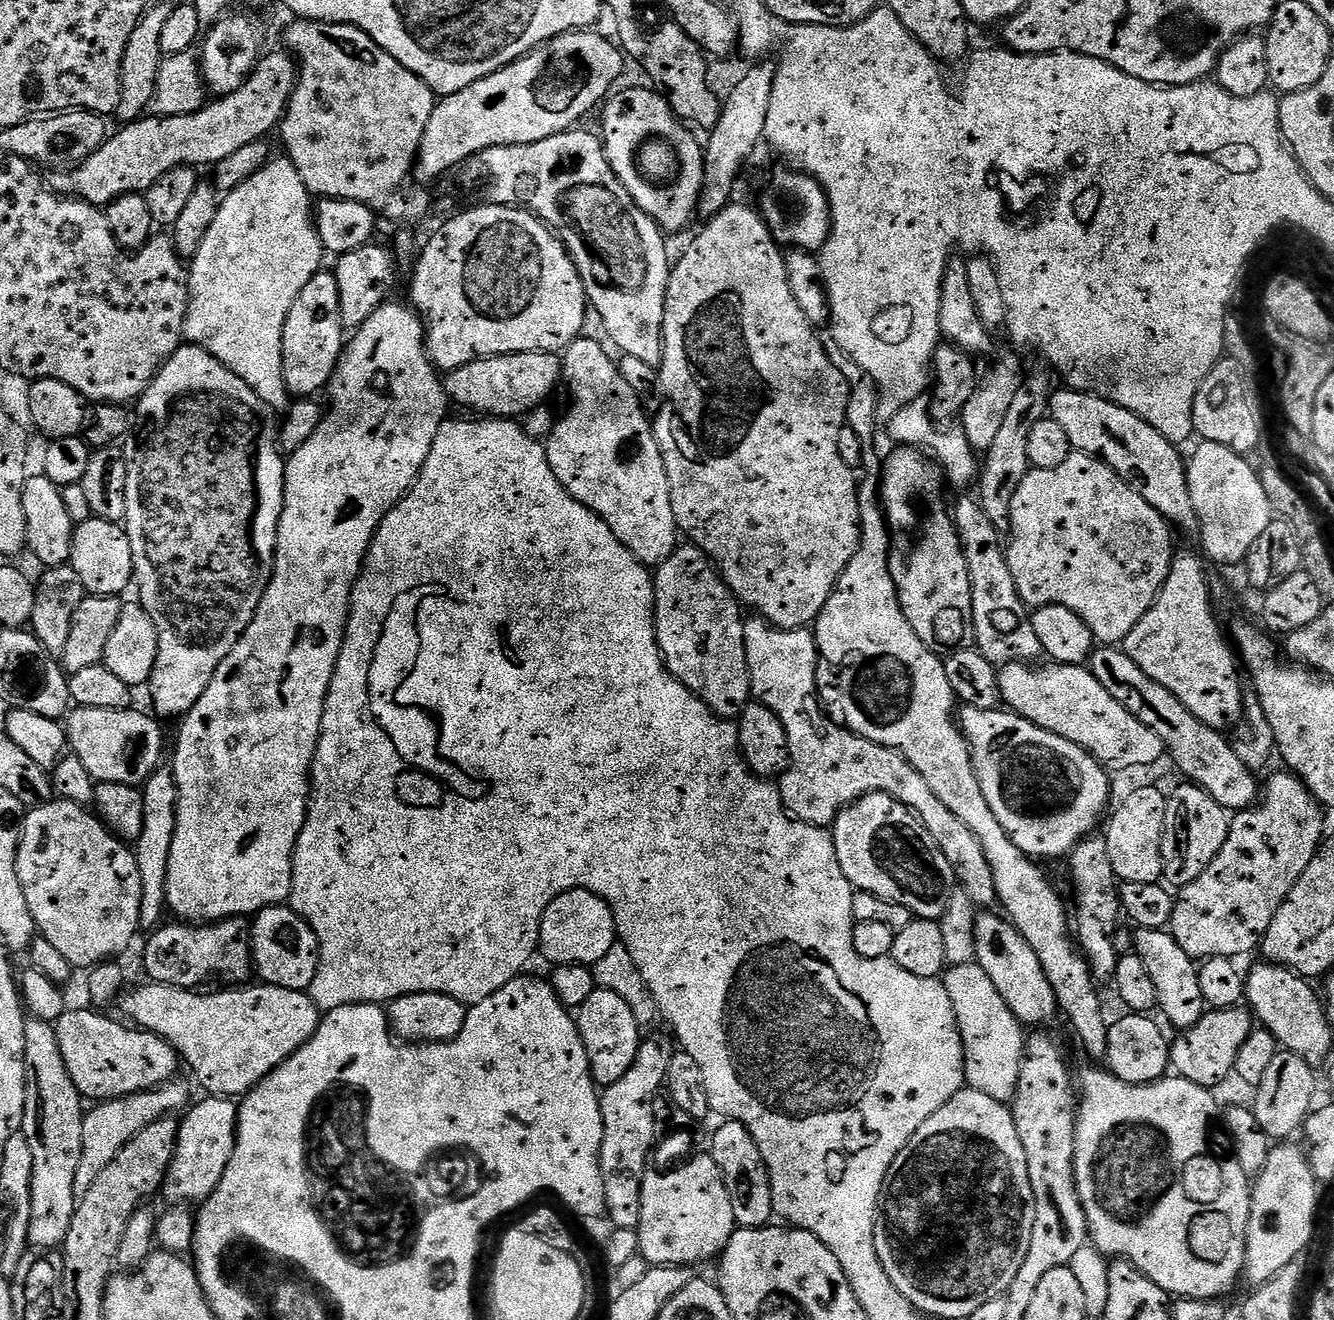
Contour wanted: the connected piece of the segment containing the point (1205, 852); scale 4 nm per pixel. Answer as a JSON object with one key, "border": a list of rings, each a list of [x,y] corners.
{"border":[[[1184,782],[1176,793],[1171,793],[1168,819],[1171,835],[1172,832],[1176,835],[1176,848],[1180,851],[1180,856],[1169,855],[1165,859],[1163,879],[1173,889],[1179,890],[1194,882],[1202,874],[1202,870],[1206,870],[1206,866],[1210,866],[1210,862],[1218,858],[1228,838],[1232,821],[1228,810],[1219,805],[1206,790],[1191,782]]]}

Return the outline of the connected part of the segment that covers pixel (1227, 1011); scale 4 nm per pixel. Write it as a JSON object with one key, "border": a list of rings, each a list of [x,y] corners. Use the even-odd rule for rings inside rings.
{"border":[[[1247,1007],[1217,1008],[1205,1011],[1204,1016],[1186,1034],[1180,1034],[1170,1044],[1170,1068],[1183,1080],[1194,1082],[1209,1090],[1216,1087],[1236,1071],[1238,1052],[1254,1031],[1254,1016]]]}

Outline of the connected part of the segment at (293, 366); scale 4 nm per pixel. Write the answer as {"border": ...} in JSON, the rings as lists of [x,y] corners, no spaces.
{"border":[[[321,270],[302,286],[282,330],[282,370],[289,393],[296,398],[312,398],[329,387],[344,352],[346,329],[338,306],[338,282],[332,270]]]}

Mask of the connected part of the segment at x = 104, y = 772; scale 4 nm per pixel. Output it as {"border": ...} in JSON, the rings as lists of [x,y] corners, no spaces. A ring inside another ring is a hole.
{"border":[[[73,707],[66,717],[66,740],[70,745],[71,751],[78,758],[82,758],[82,764],[86,766],[86,770],[90,770],[92,779],[101,784],[125,784],[131,788],[142,786],[152,775],[155,774],[157,768],[161,767],[164,756],[164,732],[160,729],[161,721],[155,715],[147,716],[144,712],[136,712],[135,707],[123,708],[122,710],[94,710],[93,708]]]}

